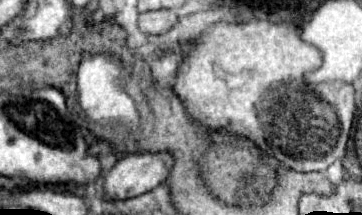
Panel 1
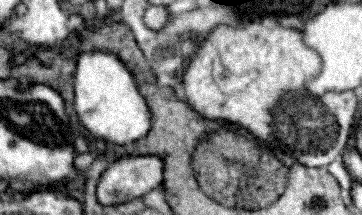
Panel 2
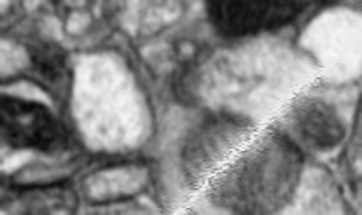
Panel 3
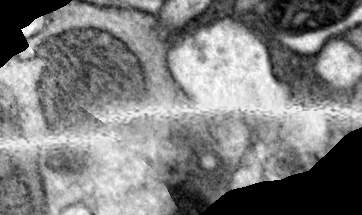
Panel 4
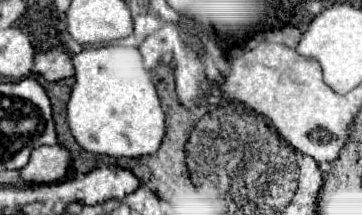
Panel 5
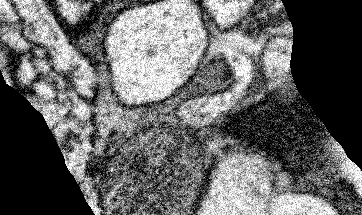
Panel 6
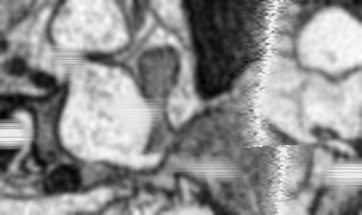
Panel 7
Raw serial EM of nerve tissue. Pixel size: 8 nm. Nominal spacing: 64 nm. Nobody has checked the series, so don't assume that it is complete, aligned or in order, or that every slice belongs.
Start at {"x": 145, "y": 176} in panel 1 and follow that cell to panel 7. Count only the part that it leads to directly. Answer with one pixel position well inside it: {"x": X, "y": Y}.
{"x": 61, "y": 208}

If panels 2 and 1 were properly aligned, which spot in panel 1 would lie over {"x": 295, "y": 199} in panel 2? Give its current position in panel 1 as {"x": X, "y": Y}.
{"x": 291, "y": 204}

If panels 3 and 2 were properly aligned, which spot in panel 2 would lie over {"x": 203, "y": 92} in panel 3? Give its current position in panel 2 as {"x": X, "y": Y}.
{"x": 202, "y": 89}

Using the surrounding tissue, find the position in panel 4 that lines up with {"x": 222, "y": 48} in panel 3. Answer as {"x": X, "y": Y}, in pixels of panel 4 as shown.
{"x": 180, "y": 180}

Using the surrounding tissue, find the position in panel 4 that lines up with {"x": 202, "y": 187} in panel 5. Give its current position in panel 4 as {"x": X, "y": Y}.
{"x": 108, "y": 41}

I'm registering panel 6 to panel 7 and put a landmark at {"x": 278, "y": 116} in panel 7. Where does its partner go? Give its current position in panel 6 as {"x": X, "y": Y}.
{"x": 207, "y": 213}

